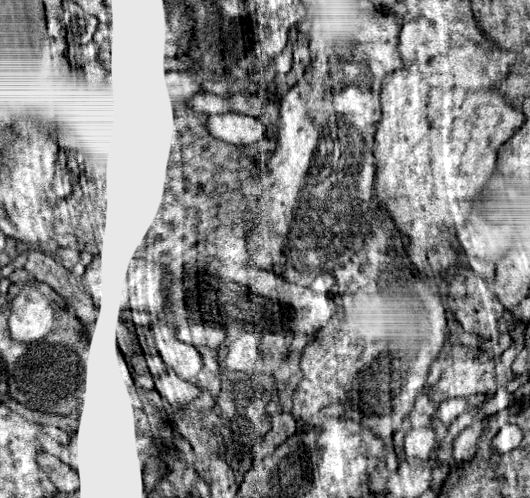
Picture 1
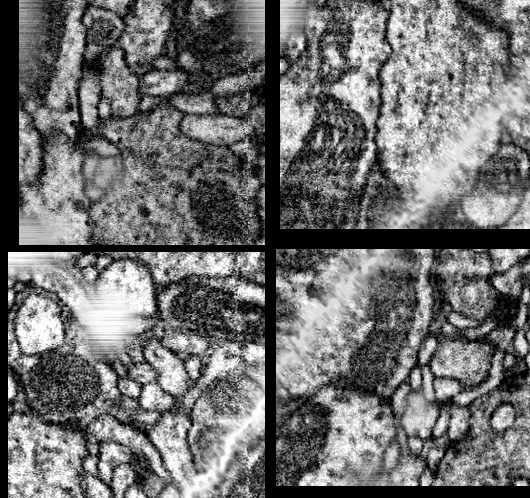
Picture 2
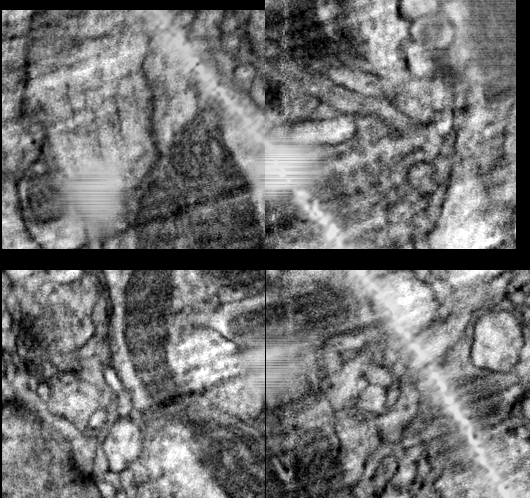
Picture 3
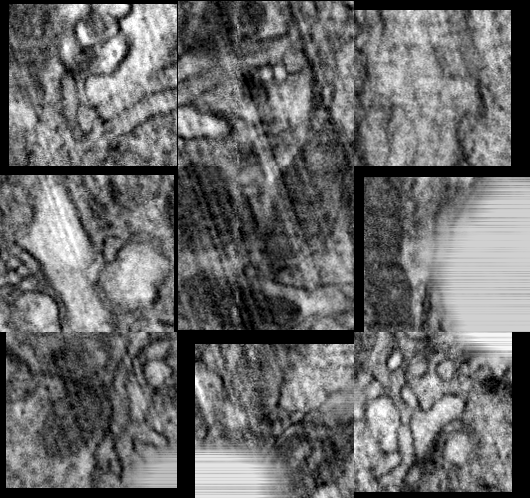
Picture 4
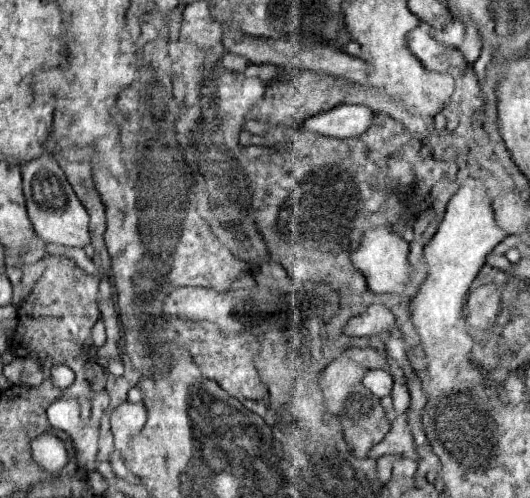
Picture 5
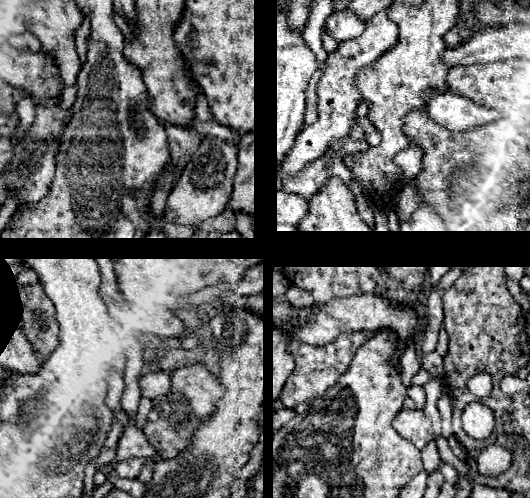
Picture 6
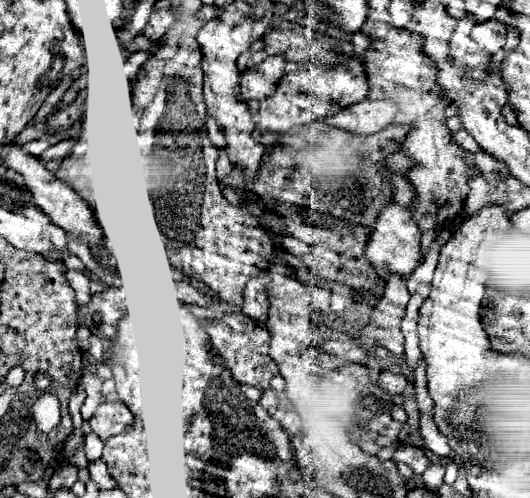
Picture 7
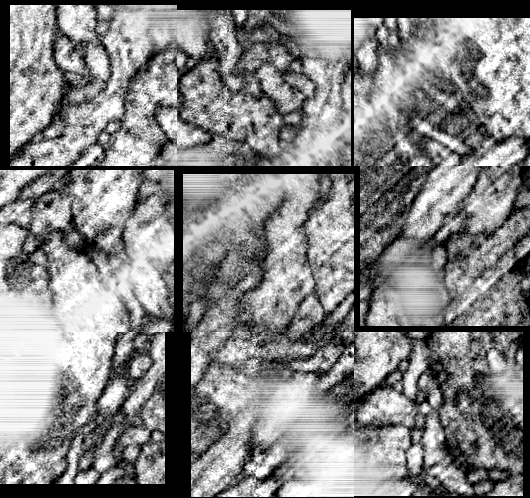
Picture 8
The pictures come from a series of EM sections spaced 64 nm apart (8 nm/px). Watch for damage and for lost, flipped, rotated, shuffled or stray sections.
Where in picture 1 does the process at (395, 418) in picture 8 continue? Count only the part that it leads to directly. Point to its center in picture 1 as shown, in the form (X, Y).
(419, 442)

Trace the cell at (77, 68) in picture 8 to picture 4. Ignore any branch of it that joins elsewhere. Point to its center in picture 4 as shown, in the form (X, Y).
(95, 29)

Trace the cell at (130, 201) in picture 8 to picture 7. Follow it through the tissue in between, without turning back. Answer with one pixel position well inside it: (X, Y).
(397, 70)

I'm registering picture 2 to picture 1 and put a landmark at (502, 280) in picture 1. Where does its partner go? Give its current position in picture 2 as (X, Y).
(494, 259)

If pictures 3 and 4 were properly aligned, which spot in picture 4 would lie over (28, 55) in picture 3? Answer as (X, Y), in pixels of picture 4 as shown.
(478, 63)

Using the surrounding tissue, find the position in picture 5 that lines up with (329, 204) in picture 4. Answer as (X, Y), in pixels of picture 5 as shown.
(201, 207)

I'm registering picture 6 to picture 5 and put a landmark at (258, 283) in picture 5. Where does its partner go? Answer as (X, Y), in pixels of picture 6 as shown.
(284, 292)

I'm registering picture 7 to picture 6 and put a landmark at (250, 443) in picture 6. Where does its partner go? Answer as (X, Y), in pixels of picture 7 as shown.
(297, 438)

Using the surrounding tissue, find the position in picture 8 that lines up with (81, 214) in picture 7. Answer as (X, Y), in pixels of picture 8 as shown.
(428, 196)

